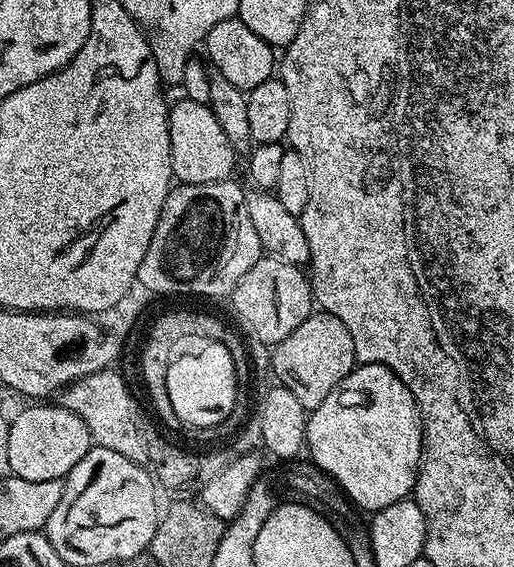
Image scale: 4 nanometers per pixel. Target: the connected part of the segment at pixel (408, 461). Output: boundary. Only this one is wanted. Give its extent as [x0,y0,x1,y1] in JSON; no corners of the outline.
[305,364,424,511]

